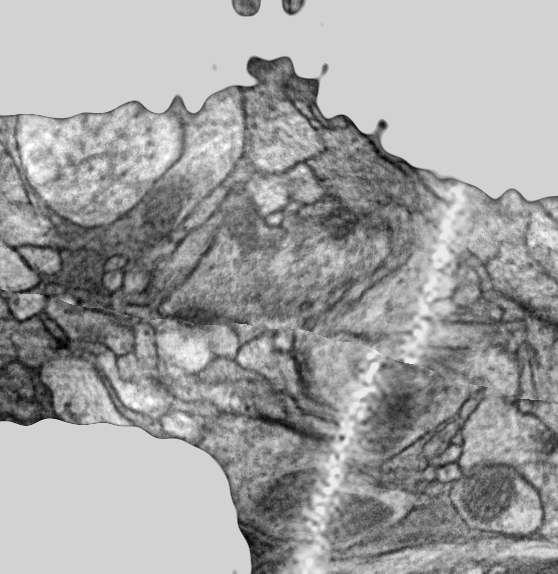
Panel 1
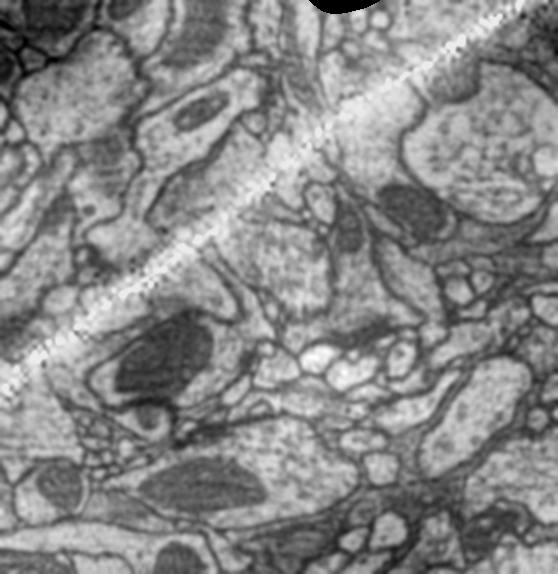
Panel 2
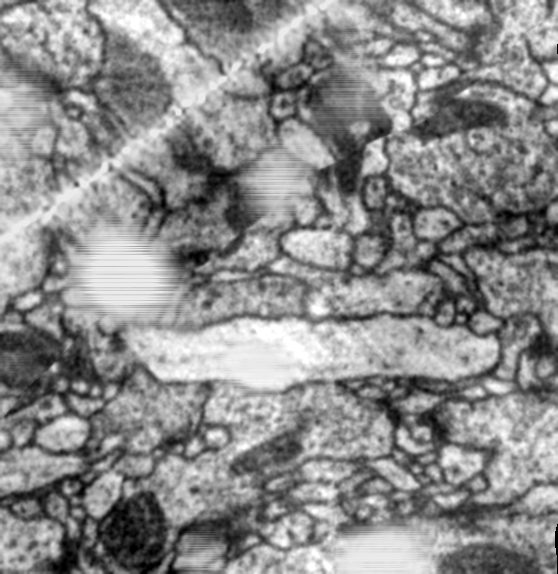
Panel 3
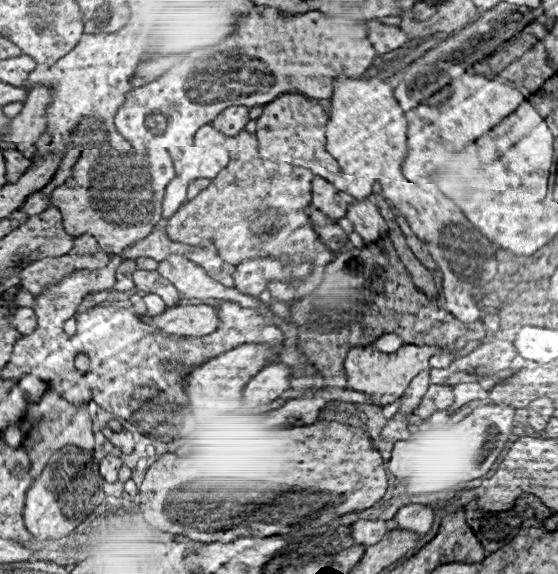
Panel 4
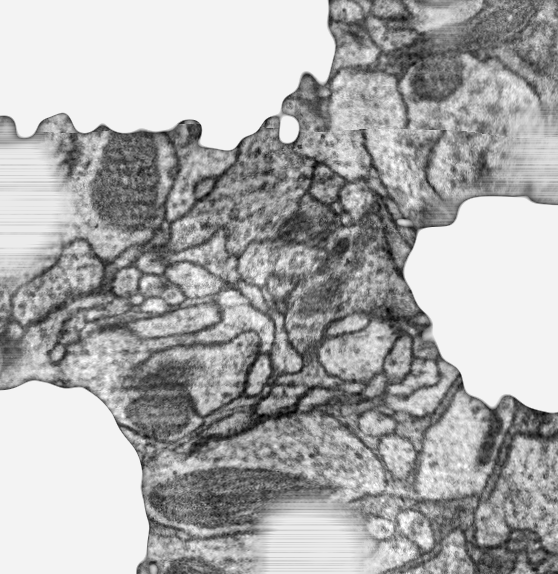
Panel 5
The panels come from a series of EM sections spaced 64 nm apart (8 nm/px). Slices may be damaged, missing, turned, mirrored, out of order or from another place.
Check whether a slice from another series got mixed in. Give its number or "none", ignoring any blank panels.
3

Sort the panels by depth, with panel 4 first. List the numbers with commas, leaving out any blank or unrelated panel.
4, 5, 1, 2

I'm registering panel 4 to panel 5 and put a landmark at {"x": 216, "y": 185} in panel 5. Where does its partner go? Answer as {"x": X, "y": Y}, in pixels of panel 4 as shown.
{"x": 209, "y": 183}

